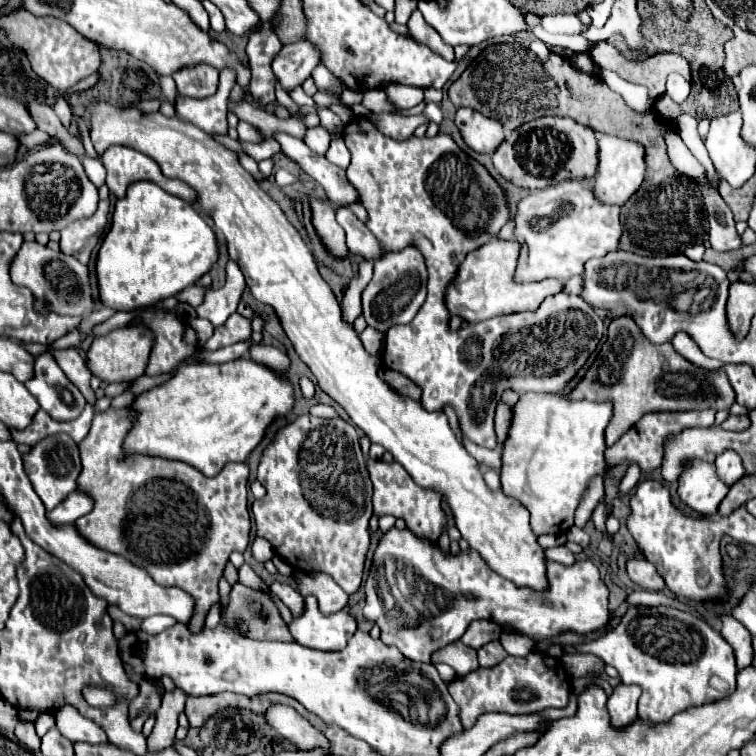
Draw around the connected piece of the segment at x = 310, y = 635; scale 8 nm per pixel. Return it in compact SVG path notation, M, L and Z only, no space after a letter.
M307 595L303 613L293 617L287 623L287 629L293 641L303 647L319 651L339 651L355 633L357 623L347 611L323 615L317 607L317 599L313 595Z

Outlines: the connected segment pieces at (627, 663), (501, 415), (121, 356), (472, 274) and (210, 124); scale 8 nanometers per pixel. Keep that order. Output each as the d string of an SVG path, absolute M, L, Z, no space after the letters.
M657 605L647 609L631 607L613 631L609 631L607 635L595 641L577 644L575 649L579 653L595 654L607 665L613 665L619 671L619 679L625 685L639 685L643 689L639 697L639 719L651 723L669 723L671 717L677 715L679 711L701 707L705 703L715 703L731 695L731 691L735 691L737 669L735 669L733 647L705 619L675 607L667 607L667 605Z
M499 401L497 405L497 415L495 415L495 431L497 431L497 443L503 445L507 435L509 435L509 429L511 429L511 421L513 421L513 407Z
M143 325L121 327L103 337L97 337L91 343L91 347L87 349L85 365L93 377L99 377L105 383L131 383L145 373L149 351L151 351L151 331L147 331Z
M491 239L479 249L471 251L463 263L457 267L455 277L445 287L445 305L449 315L459 315L463 321L477 323L483 319L509 315L517 311L535 311L539 303L547 295L555 295L561 291L561 281L543 279L539 283L513 283L513 271L519 255L519 243L515 241L499 241Z
M225 67L219 77L219 91L207 99L192 99L177 95L174 106L176 115L207 133L227 133L227 99L237 83L237 71Z

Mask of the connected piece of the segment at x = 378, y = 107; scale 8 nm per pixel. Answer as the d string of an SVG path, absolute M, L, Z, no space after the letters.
M373 89L364 93L361 104L371 113L394 112L396 109L388 101L383 89Z

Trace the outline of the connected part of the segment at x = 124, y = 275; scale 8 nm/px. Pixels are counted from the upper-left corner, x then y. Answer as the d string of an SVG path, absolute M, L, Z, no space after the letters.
M137 181L129 185L127 195L115 203L111 229L107 231L97 253L95 273L99 301L105 307L111 307L113 311L137 311L153 307L163 299L173 297L185 287L193 285L201 275L205 275L211 269L211 265L217 261L217 255L219 255L217 237L191 203L165 193L161 187L149 181Z

